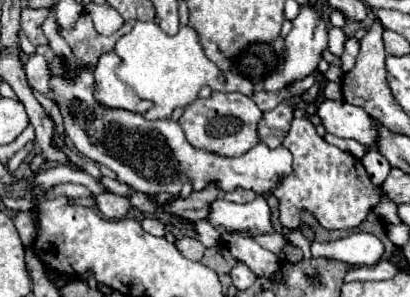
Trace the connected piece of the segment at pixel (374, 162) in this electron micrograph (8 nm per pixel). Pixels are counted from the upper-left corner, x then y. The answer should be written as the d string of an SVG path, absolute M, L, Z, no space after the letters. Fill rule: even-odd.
M376 150L366 152L366 156L362 158L362 164L364 164L364 168L366 168L366 172L368 172L374 186L382 186L382 182L386 180L386 176L390 174L390 168L392 168L388 164L388 160Z

